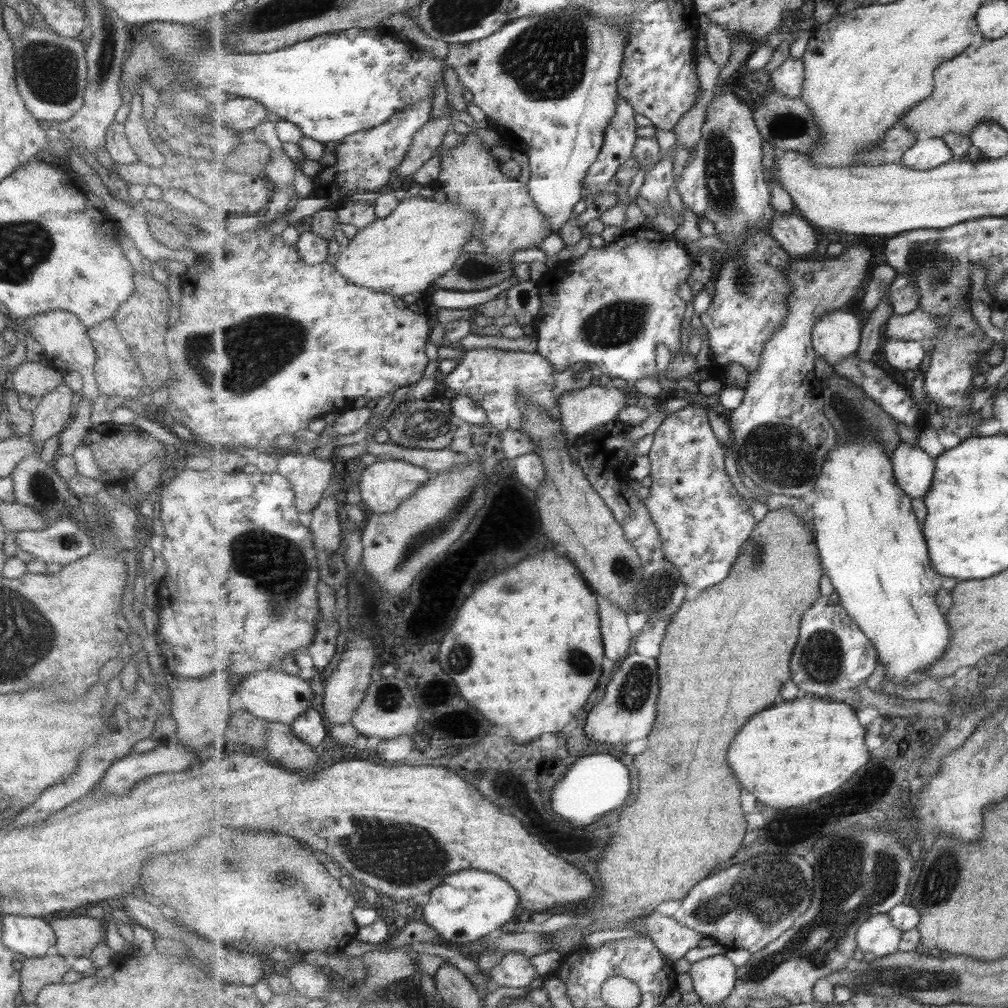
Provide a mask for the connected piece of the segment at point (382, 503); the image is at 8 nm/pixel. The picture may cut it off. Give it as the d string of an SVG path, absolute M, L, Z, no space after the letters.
M401 459L376 460L363 470L361 479L357 482L361 490L361 501L370 515L395 512L401 507L402 502L409 500L422 486L432 480L433 475L433 472L425 467Z

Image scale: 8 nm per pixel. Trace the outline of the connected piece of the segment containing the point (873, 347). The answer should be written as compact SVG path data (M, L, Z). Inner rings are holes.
M887 287L885 294L881 304L870 313L868 320L863 324L861 348L857 353L861 361L871 361L873 354L881 346L881 340L885 338L884 329L886 322L891 315L895 314L888 295L891 294L891 287Z

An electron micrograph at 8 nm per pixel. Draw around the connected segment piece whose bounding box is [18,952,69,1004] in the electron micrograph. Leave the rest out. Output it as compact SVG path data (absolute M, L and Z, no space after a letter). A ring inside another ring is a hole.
M54 952L42 957L25 958L21 963L19 986L25 1004L34 1003L37 993L46 985L61 983L63 974L69 970L64 957Z

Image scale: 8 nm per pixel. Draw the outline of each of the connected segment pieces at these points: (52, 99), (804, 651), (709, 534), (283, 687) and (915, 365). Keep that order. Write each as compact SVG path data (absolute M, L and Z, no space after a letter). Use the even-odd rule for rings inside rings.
M24 26L23 34L13 40L14 71L17 92L24 102L25 108L40 123L49 120L61 123L69 120L81 108L84 88L86 87L86 60L84 57L84 41L78 38L67 38L53 32L49 28L31 28Z
M820 598L804 614L800 641L792 658L792 681L799 685L803 698L836 699L844 692L865 684L877 670L877 660L876 646L849 616L845 607L841 604L829 605L826 598Z
M689 404L679 412L667 416L654 434L649 457L652 464L652 484L644 503L647 504L651 518L661 534L665 558L681 571L681 578L687 586L683 599L693 601L702 591L723 582L740 558L744 544L750 540L756 529L751 499L743 498L735 488L725 468L723 445L711 428L709 409L703 404Z
M281 668L269 669L250 674L247 680L244 680L237 688L234 701L247 712L251 712L253 716L269 723L279 722L293 725L301 715L312 710L311 702L317 691L316 681L305 680Z
M889 340L885 343L884 354L887 362L901 371L919 371L927 352L921 341Z

